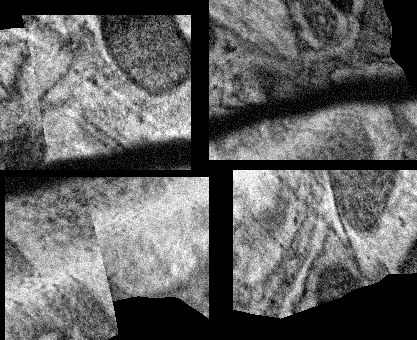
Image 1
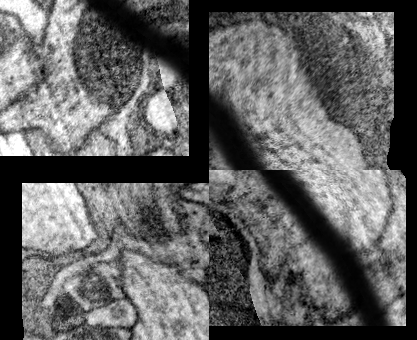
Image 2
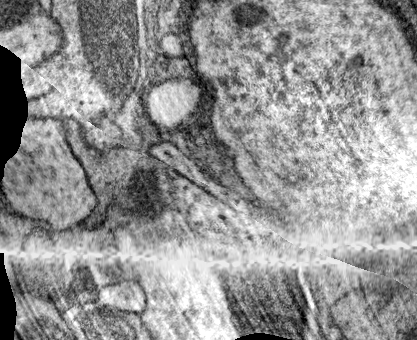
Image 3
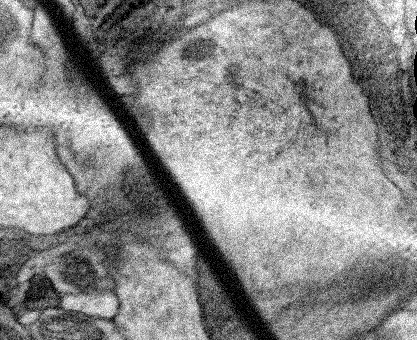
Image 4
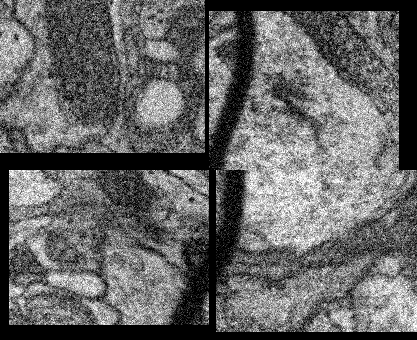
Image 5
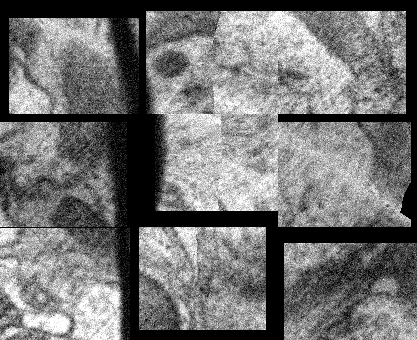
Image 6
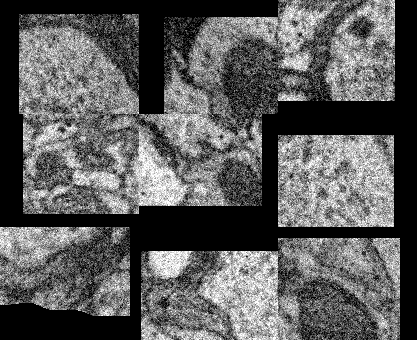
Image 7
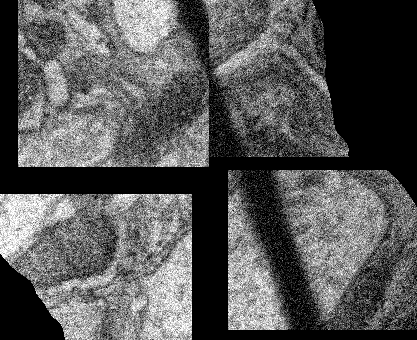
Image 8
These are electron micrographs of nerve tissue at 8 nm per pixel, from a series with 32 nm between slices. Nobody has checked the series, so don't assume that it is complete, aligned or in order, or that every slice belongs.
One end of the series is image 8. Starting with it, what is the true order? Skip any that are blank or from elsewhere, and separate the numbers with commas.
8, 7, 6, 5, 4, 3, 2, 1

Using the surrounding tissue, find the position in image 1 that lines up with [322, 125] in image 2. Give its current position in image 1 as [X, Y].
[19, 239]

